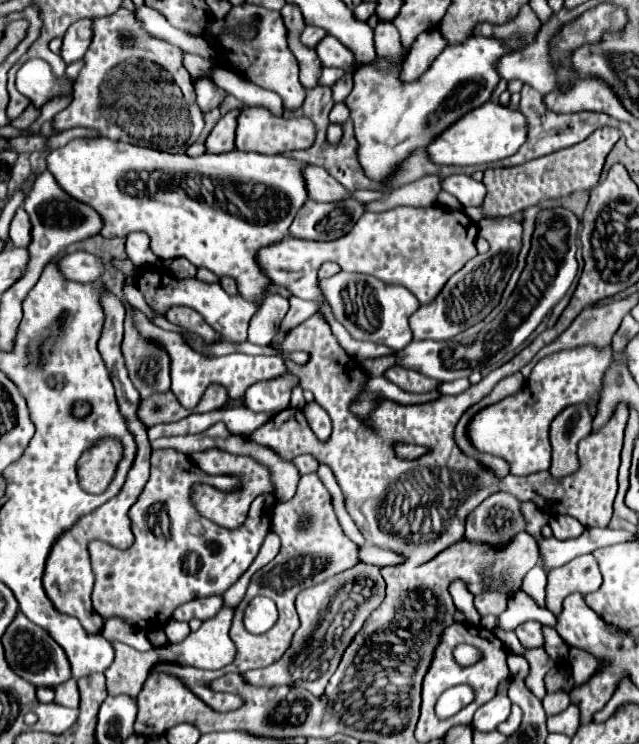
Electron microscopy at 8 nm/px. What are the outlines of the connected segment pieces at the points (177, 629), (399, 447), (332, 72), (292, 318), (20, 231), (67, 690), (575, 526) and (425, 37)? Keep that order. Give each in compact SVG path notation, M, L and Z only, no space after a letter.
M170 620L170 622L166 624L166 628L164 628L164 634L168 636L168 642L178 644L178 642L182 642L182 640L190 634L190 626L188 626L188 622Z
M398 442L398 444L394 446L394 452L396 452L396 456L400 456L402 460L416 460L418 456L428 454L428 448L416 446L416 444L404 444L404 442Z
M324 68L322 76L320 76L320 84L324 86L332 86L334 82L338 82L346 72L344 70L338 70L338 68Z
M296 296L289 298L289 310L281 322L281 329L290 330L314 314L316 306L312 302L300 300Z
M20 208L10 224L10 240L14 246L18 248L28 248L30 244L30 232L32 232L32 224L28 220L28 214L24 212L24 208Z
M71 678L55 688L54 702L68 708L79 707L80 694L75 679Z
M552 516L548 524L554 532L554 538L558 538L558 540L576 538L584 532L584 526L578 520L572 520L572 516Z
M428 30L428 32L420 34L408 52L408 58L406 58L404 70L402 70L402 78L416 80L420 74L424 74L424 70L428 70L432 60L444 48L446 48L446 40L440 34L440 30Z

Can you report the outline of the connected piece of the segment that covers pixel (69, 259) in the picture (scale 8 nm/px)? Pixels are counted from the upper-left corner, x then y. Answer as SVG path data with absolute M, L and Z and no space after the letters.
M74 252L74 254L68 254L68 256L62 256L58 260L58 268L62 270L62 274L68 278L68 280L74 280L74 282L94 282L94 280L100 280L104 270L106 270L106 264L96 258L94 254L88 254L88 252Z

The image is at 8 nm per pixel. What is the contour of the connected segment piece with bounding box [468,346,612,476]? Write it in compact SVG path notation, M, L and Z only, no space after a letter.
M582 346L572 350L562 350L552 356L542 358L524 390L480 410L470 426L468 436L474 446L482 452L490 452L502 456L510 462L510 474L528 476L540 470L548 470L550 466L550 440L548 426L554 420L556 412L562 412L566 406L588 402L592 414L596 414L596 402L602 390L602 376L612 362L610 346L604 350Z

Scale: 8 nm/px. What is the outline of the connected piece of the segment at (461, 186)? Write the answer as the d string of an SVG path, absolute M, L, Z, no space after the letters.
M452 174L444 178L442 188L454 194L464 206L482 206L484 196L486 196L486 186L466 174Z

